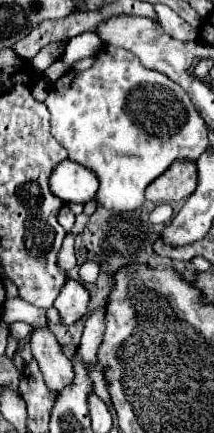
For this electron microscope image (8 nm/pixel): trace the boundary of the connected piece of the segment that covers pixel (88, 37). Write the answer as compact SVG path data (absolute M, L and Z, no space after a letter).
M83 32L75 38L71 38L65 54L55 60L47 70L45 70L45 80L49 84L53 84L57 78L61 78L75 62L87 58L87 56L93 56L99 52L99 46L103 46L103 42L99 40L99 36L95 32Z

